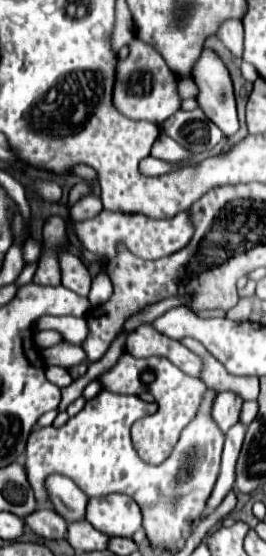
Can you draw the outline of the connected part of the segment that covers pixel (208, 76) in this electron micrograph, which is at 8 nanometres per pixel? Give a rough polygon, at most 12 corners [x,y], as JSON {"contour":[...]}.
{"contour":[[204,48],[196,72],[198,102],[224,132],[238,132],[232,80]]}

